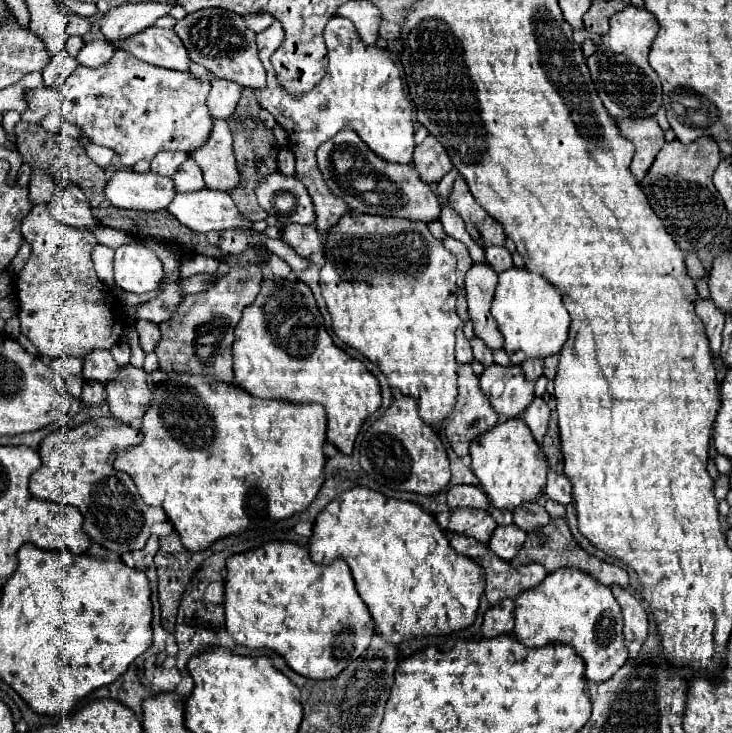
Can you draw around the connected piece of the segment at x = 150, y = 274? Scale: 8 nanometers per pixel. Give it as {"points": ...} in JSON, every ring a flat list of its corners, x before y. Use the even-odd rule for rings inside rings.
{"points":[[129,242,115,250,115,284,133,294,145,294,159,288,163,264,157,254,141,242]]}

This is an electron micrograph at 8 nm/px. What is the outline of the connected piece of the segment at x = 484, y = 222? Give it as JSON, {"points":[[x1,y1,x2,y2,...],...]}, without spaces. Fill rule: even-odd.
{"points":[[459,176,455,180,455,186,451,190,449,196,449,206,463,218,467,232,471,234,471,238,485,250,489,246,503,246,505,244,505,232,499,226,499,222,495,222,471,196,467,182,463,182,463,178]]}

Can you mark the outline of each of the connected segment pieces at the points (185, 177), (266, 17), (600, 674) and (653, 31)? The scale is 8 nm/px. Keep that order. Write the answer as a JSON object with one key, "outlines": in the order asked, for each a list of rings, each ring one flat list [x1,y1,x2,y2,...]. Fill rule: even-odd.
{"outlines":[[[193,158,183,162,183,166,173,176,173,182,175,182,177,192,195,192,195,190,205,188,203,172,201,172,201,168,197,166,197,162]],[[247,14,245,20,251,26,251,30,255,30,255,32,263,32,265,28,269,28,275,22,275,18,271,14]],[[555,570,539,586,515,598,515,638,529,648,547,644,571,646,583,658,587,680,591,682,609,680,627,662,619,630,623,630,623,618,619,618,619,604,611,590,577,570]],[[627,6,625,10,617,12,609,24,611,28,609,34,603,36,603,44,597,46,597,52,587,60,599,98,603,100,603,106,607,108,609,116,613,116,615,120,621,118,637,120,655,116,655,112,663,104,663,92,661,80,649,66,647,56,659,30,657,18,645,8]]]}

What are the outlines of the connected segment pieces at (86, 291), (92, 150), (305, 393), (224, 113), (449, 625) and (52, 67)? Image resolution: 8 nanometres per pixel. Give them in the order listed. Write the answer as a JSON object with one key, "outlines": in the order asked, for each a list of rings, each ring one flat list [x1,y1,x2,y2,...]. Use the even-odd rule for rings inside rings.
{"outlines":[[[37,204,29,216,23,220,23,236,31,246,31,256,17,278,17,300,19,300,19,320,21,332,35,344,41,356,45,358,63,358,75,356,83,358,85,354,97,348,113,348,121,342,125,330,125,316,117,308,117,314,107,298,107,286,97,278,93,268,91,252,99,240,91,232,75,230,65,222,59,222,49,204]],[[87,144,87,154,93,162,97,162,101,168,107,168,111,164,111,158,115,156,115,152,111,148,105,146,97,146,97,144]],[[265,280,257,300,247,306,243,318,235,328,233,342,233,370,235,384,257,398,275,398,285,402,315,402,325,406,329,420,329,436,327,440,341,450,343,454,353,452,355,438,363,426,363,422,379,410,381,392,377,378,367,372,367,368,337,348,323,326,323,316,315,304,313,292,303,282,289,280]],[[217,78,211,84,213,84,213,88,211,88,209,100,207,100,211,116,219,118,219,120,231,118,235,114,239,98,241,98,241,86,235,82,217,80]],[[357,486,331,502,315,520,313,536,309,542,311,560,317,564,331,564,335,558,343,558,353,574,355,586,363,602,367,604,377,632,385,642,403,642,425,636,445,636,469,628,475,622,479,598,485,590,485,570,459,556,439,528,431,514,423,512,413,502,387,500,383,494]],[[61,50,57,56,51,58,47,68,43,70,43,84,47,88,61,86,69,78,69,74,75,70,75,66,77,66,75,58,71,58,67,50]]]}

